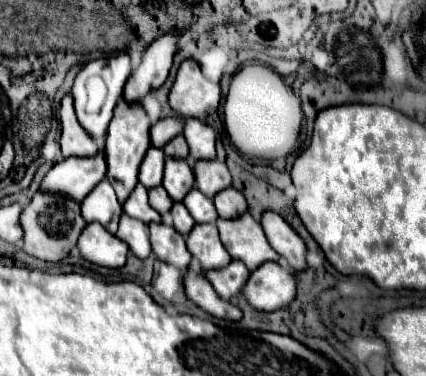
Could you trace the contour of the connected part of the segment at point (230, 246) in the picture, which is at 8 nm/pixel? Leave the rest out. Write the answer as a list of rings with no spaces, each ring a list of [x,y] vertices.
[[[250,213],[236,219],[218,219],[216,227],[230,257],[242,261],[250,271],[256,271],[266,261],[280,259],[280,255],[268,245],[260,223]]]

